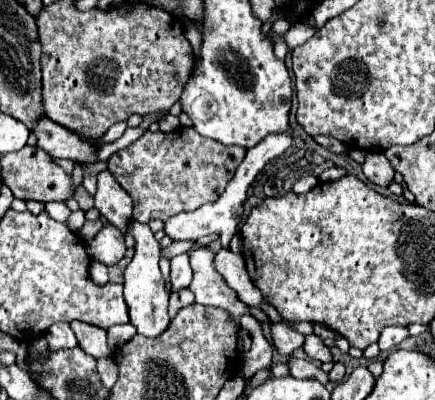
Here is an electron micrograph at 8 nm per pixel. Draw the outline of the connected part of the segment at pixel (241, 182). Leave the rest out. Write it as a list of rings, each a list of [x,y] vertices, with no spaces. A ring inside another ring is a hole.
[[[291,130],[285,132],[285,136],[267,136],[265,140],[261,140],[261,144],[257,144],[257,148],[251,148],[247,150],[243,162],[237,166],[237,172],[235,176],[229,180],[227,188],[223,190],[223,194],[215,200],[215,202],[207,202],[203,204],[201,208],[197,210],[191,210],[191,212],[181,212],[173,218],[169,218],[165,222],[165,234],[171,238],[171,240],[199,240],[203,236],[209,236],[209,234],[219,234],[221,236],[221,244],[223,246],[229,246],[231,238],[235,236],[237,232],[237,224],[243,216],[243,202],[245,202],[245,196],[247,196],[247,188],[251,186],[251,182],[255,180],[255,176],[261,172],[261,168],[277,158],[279,154],[283,154],[289,146],[293,144],[293,136],[291,136]]]

